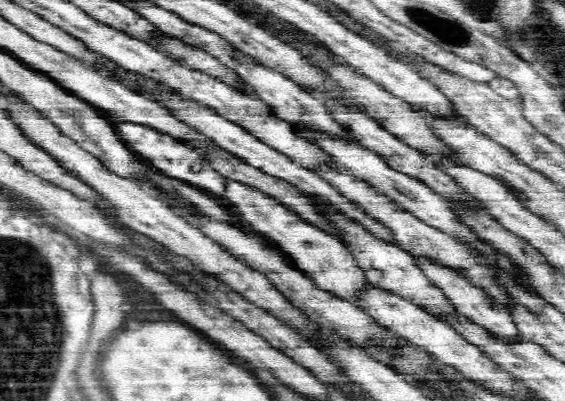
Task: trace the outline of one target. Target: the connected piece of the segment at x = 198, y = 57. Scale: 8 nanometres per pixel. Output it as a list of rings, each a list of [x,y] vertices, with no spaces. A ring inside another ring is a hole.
[[[154,25],[147,29],[147,34],[155,48],[171,56],[177,63],[213,77],[241,94],[258,98],[250,83],[245,82],[233,67],[223,64],[223,60],[209,54],[209,51],[187,43],[176,35],[169,35]]]

